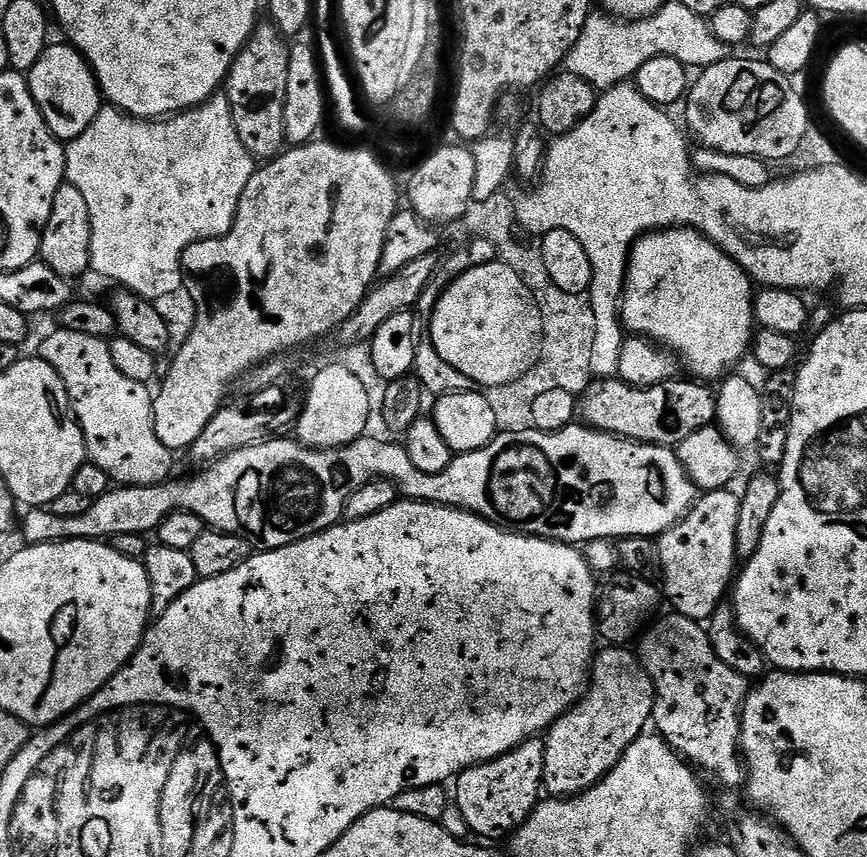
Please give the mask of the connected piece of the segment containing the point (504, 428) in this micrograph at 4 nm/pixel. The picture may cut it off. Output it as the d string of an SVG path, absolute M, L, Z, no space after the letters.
M540 310L544 315L544 340L540 344L540 361L535 368L514 382L487 389L490 407L494 409L496 426L502 432L517 432L534 428L534 401L550 388L561 388L573 394L582 394L594 377L590 370L590 354L594 354L593 312L576 310Z

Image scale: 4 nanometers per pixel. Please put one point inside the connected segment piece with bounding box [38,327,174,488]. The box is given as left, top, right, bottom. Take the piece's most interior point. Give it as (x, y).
(115, 413)

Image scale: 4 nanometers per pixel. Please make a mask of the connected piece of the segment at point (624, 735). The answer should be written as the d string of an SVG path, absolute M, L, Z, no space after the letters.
M604 646L597 651L590 673L590 683L587 692L580 697L579 702L568 712L562 714L553 722L543 737L546 750L546 766L544 767L543 787L552 798L567 798L577 796L580 792L592 788L609 770L626 754L628 747L645 735L647 726L652 720L652 711L656 701L656 685L648 677L639 655L628 646Z

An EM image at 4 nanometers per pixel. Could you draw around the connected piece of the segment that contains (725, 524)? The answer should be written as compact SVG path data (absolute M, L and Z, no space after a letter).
M728 488L705 492L691 510L658 538L662 592L672 599L677 613L691 620L706 622L719 604L725 603L738 572L736 535L740 496Z

